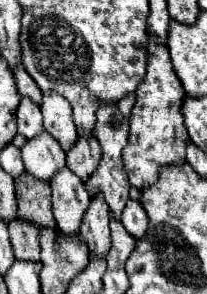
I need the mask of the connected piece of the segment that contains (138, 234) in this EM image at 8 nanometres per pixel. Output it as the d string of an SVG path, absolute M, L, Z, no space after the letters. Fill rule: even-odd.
M128 201L124 215L122 215L122 225L124 229L134 237L134 239L142 239L146 235L148 229L148 215L144 211L144 207L138 201Z

